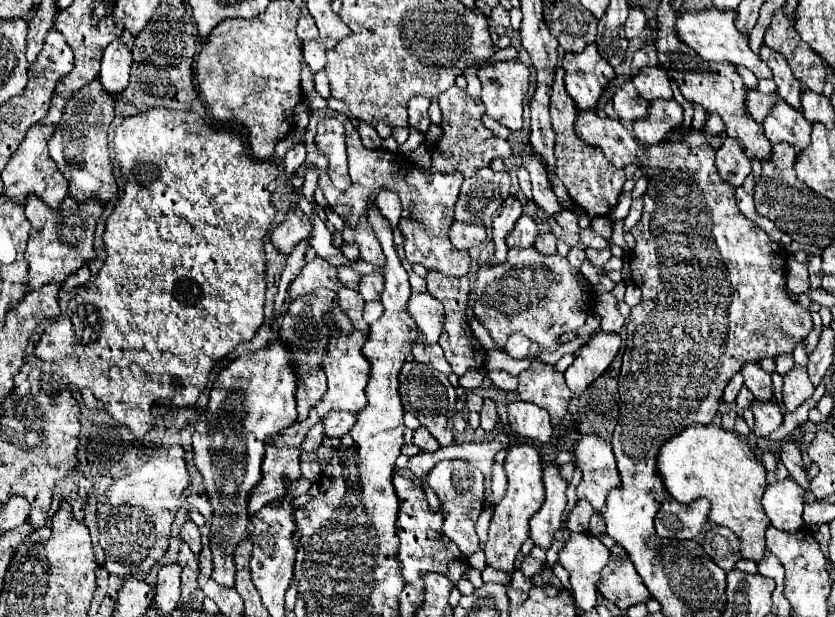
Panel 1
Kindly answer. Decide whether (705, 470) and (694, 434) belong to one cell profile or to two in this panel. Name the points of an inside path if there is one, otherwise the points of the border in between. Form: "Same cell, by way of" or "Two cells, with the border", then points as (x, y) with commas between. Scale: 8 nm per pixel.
Same cell, by way of (699, 453)

